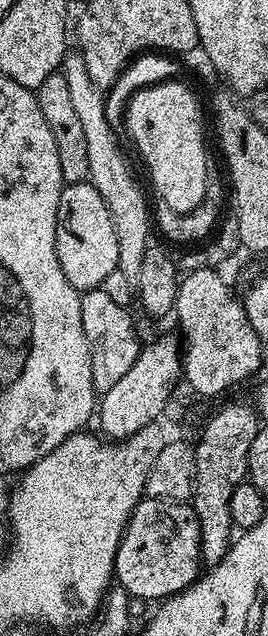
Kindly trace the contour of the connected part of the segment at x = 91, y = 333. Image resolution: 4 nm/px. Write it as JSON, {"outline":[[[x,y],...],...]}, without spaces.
{"outline":[[[94,289],[81,295],[83,333],[91,353],[91,381],[93,390],[98,393],[112,389],[130,371],[131,365],[135,365],[135,357],[141,352],[143,343],[137,340],[137,327],[129,313],[129,307],[111,301],[103,290]]]}

